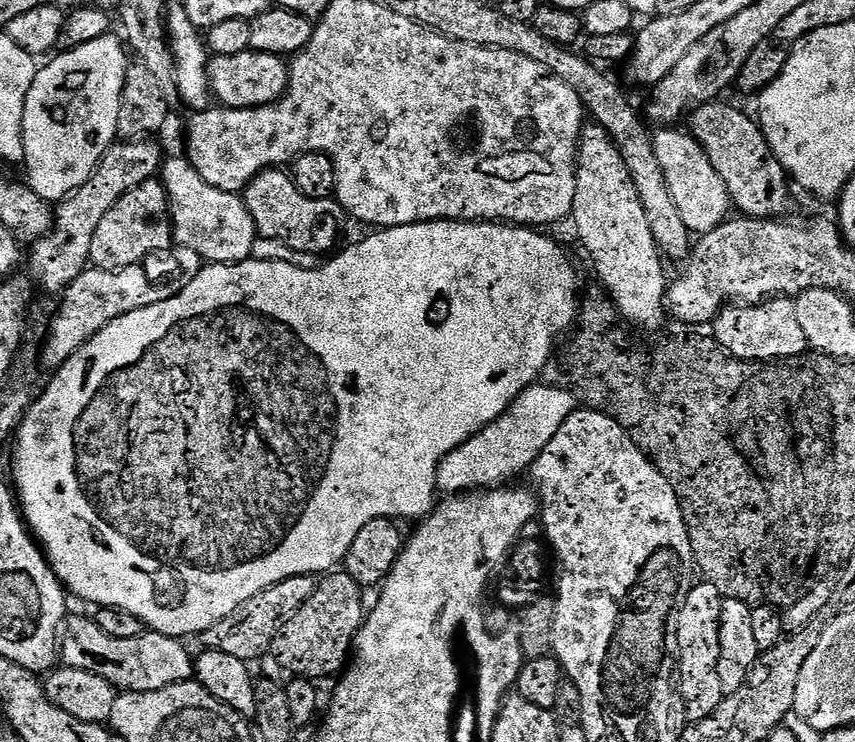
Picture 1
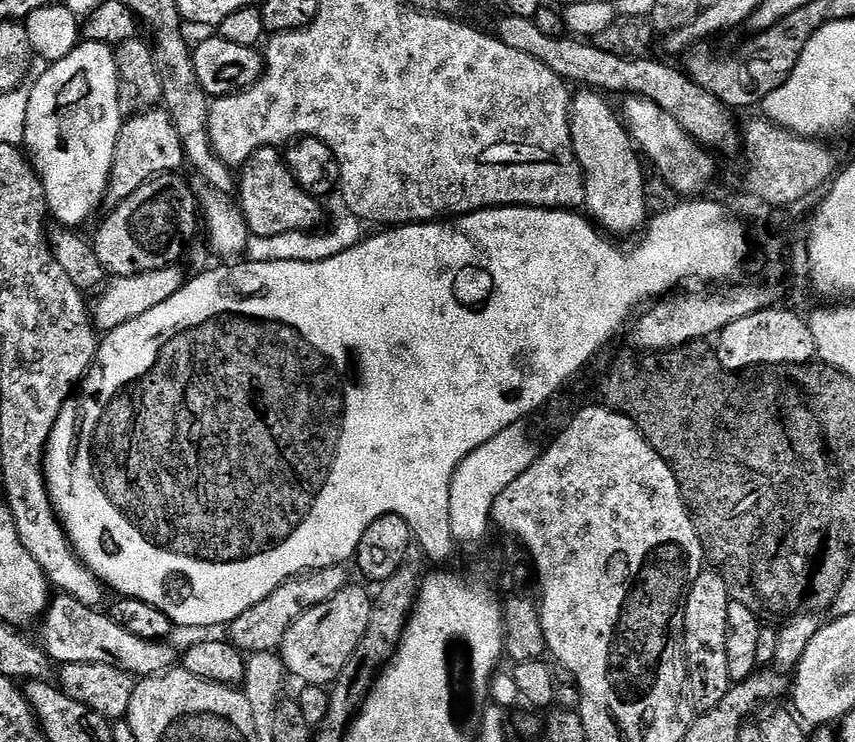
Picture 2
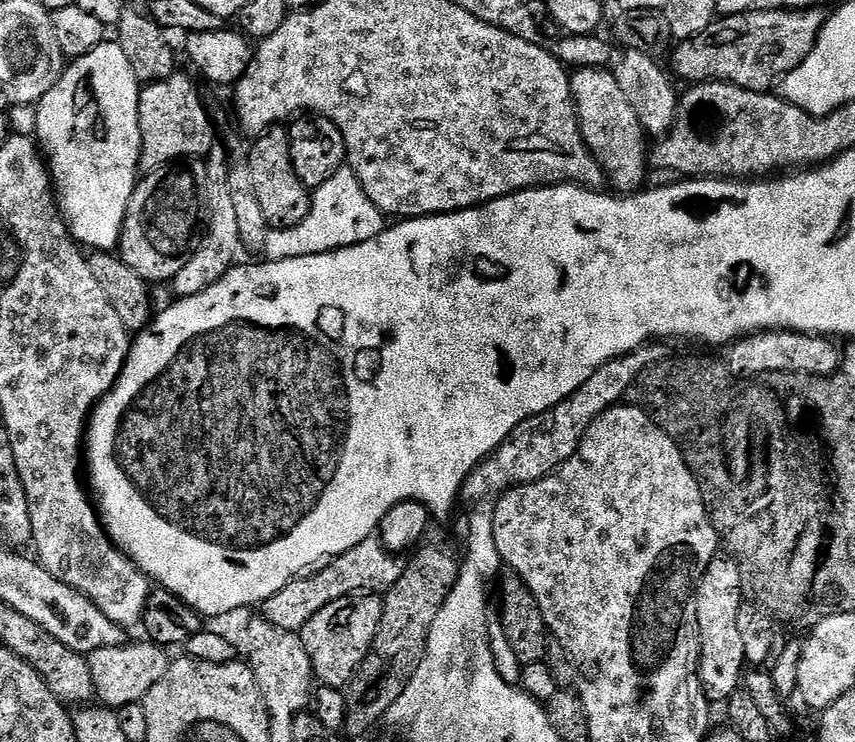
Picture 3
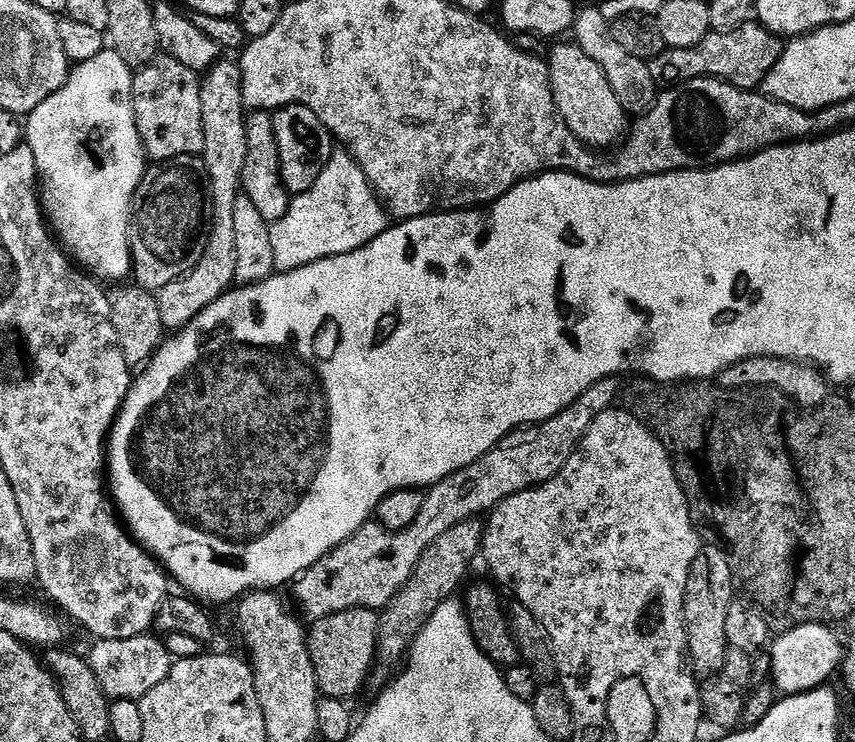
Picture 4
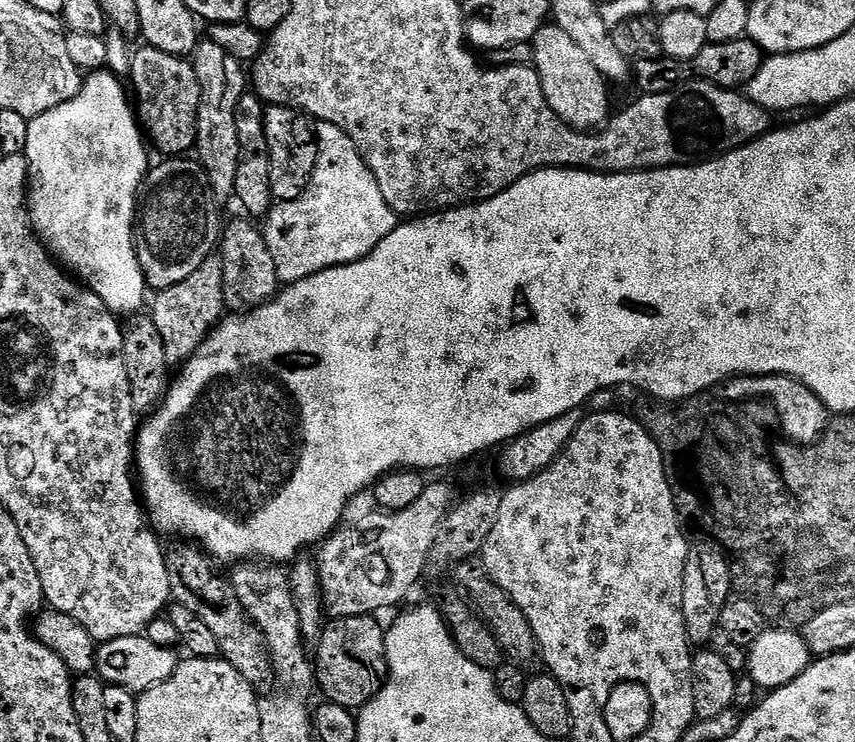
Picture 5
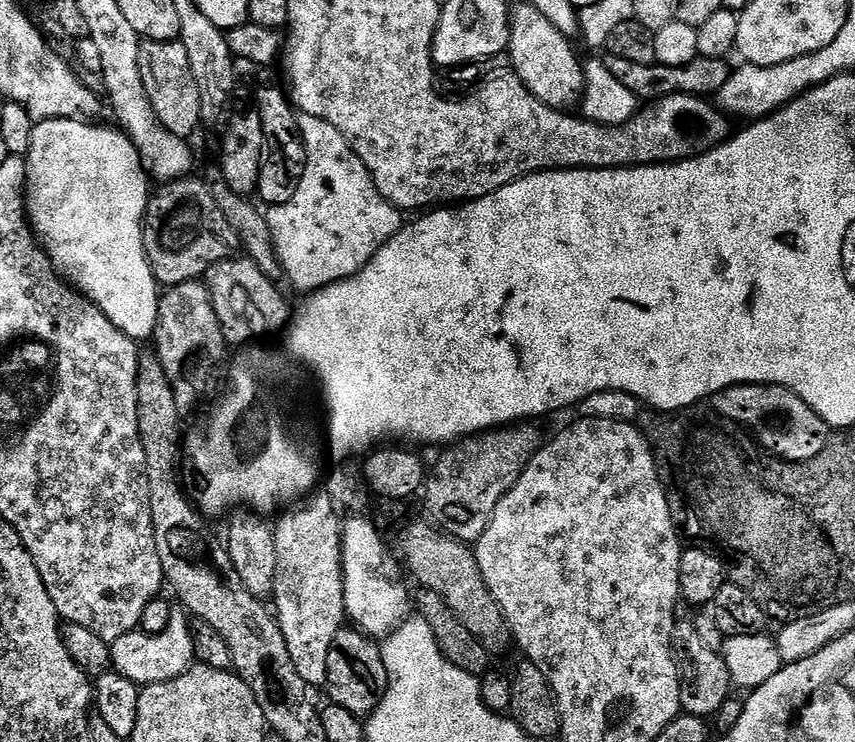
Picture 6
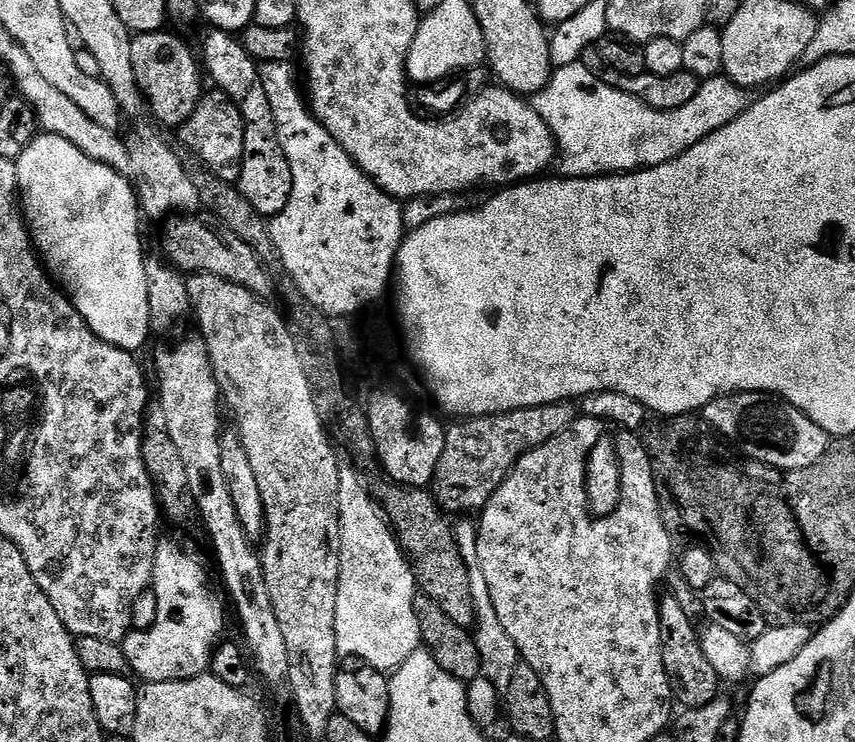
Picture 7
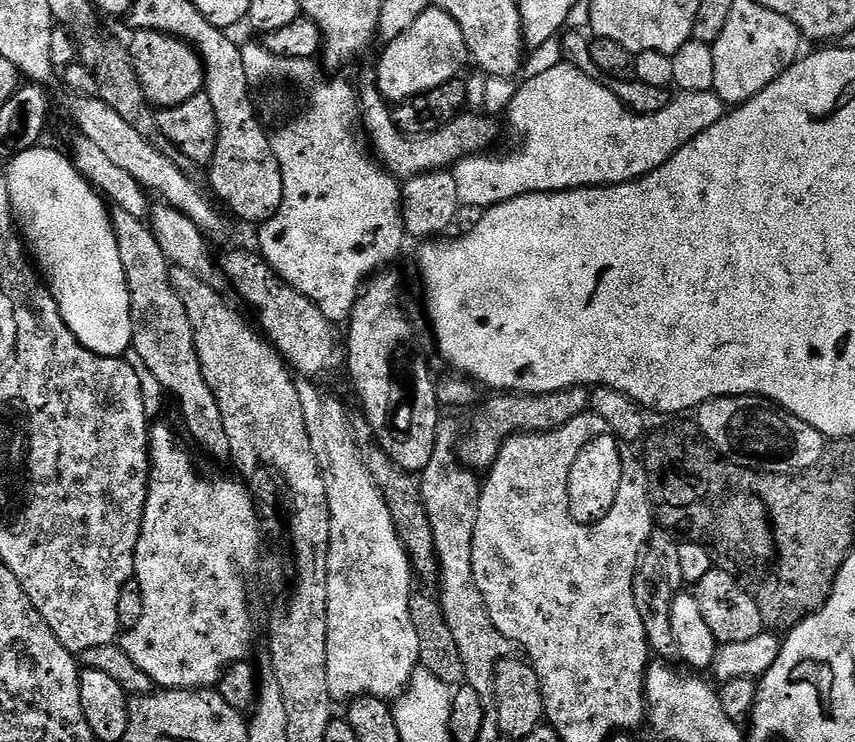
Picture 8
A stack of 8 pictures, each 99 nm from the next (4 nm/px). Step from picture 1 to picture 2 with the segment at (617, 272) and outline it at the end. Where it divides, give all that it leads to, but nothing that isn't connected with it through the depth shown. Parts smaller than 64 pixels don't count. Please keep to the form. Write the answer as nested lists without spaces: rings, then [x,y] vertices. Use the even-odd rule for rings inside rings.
[[[580,90],[578,92],[580,93],[577,96],[575,93],[570,104],[570,131],[572,150],[576,154],[576,163],[579,164],[582,173],[582,201],[584,200],[585,206],[588,207],[587,215],[605,233],[616,234],[612,232],[632,231],[635,233],[650,216],[648,204],[644,201],[644,176],[640,170],[641,157],[624,127],[621,117],[615,111],[612,113],[611,106],[603,100],[605,97],[595,90]]]

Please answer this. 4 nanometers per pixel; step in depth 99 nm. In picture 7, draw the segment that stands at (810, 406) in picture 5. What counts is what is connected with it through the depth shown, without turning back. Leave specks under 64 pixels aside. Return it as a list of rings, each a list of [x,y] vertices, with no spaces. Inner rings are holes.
[[[733,392],[731,396],[719,396],[702,409],[702,419],[737,453],[740,451],[741,457],[779,468],[781,472],[797,472],[814,466],[814,462],[826,454],[830,443],[828,432],[802,414],[802,410],[766,392]]]

